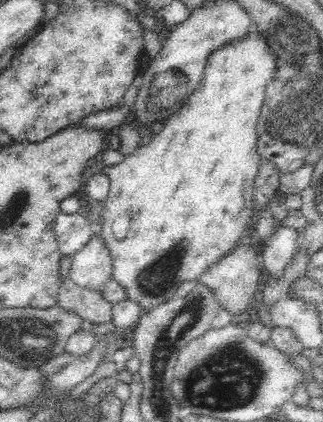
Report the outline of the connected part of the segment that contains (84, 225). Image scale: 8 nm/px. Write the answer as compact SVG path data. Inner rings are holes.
M60 211L53 221L53 232L58 242L61 255L69 255L70 258L85 243L90 241L98 226L91 225L86 213L75 212L68 214Z

